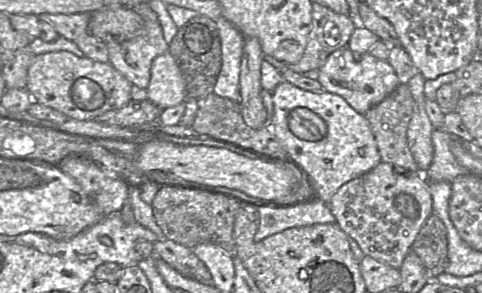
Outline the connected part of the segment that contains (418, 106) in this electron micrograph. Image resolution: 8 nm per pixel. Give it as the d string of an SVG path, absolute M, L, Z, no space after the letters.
M420 72L407 83L414 100L414 111L407 128L407 143L421 173L430 167L434 153L432 143L434 127L425 110L424 83L425 79Z

